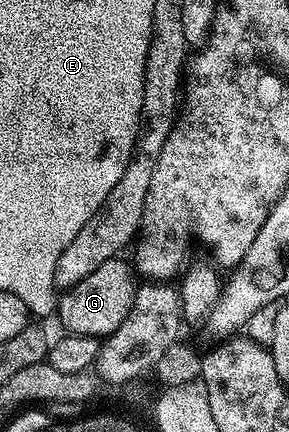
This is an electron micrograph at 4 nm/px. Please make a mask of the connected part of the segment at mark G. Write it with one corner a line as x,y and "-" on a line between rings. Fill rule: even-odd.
118,257
103,261
99,269
93,270
90,275
83,277
83,281
68,288
60,296
55,315
61,318
68,334
108,337
112,331
119,329
119,325
123,325
127,313
131,313
131,305
139,286
138,280
133,280
134,268
130,264
129,268
123,260

